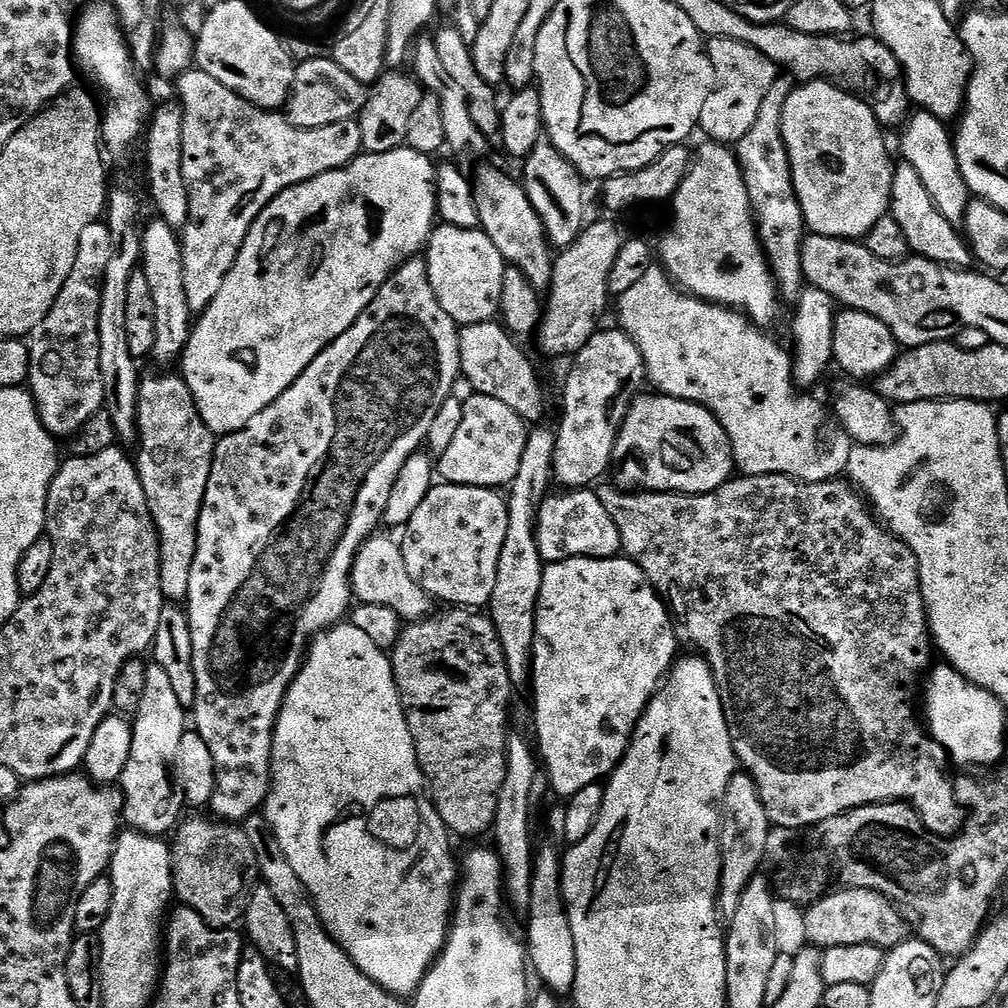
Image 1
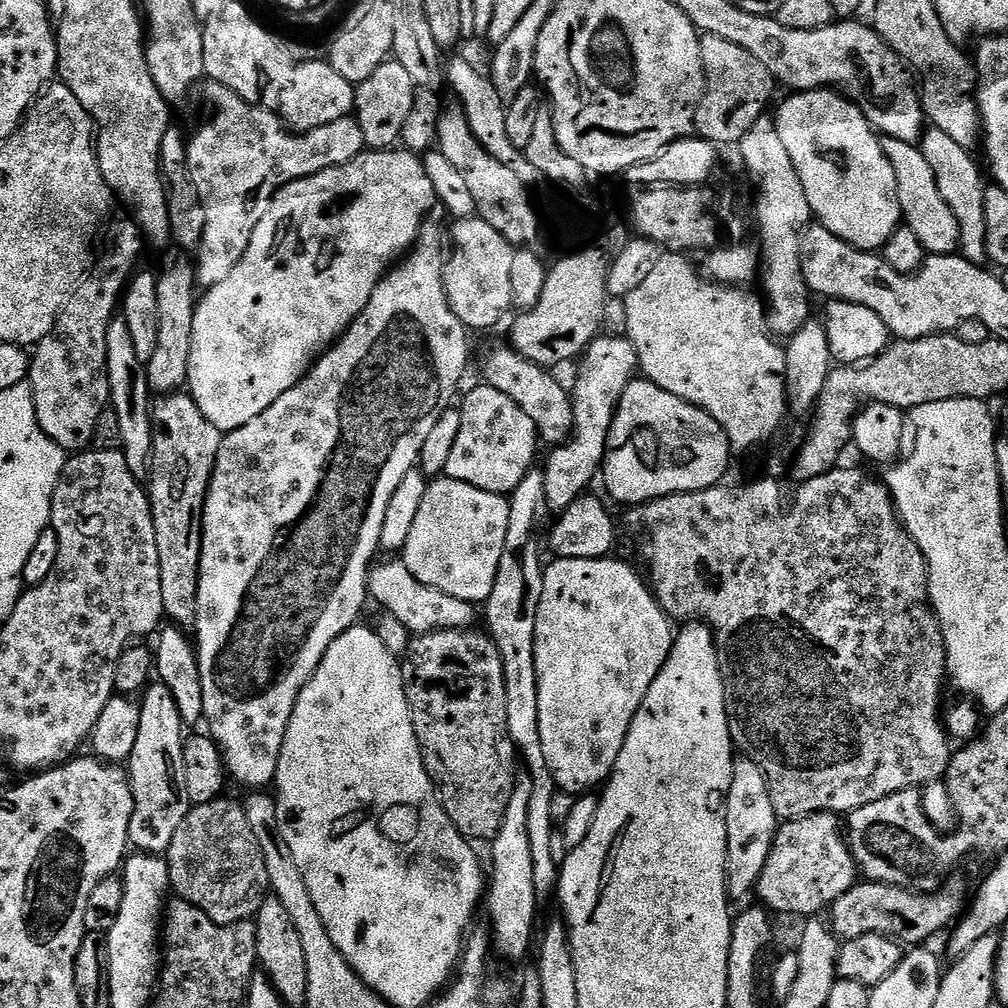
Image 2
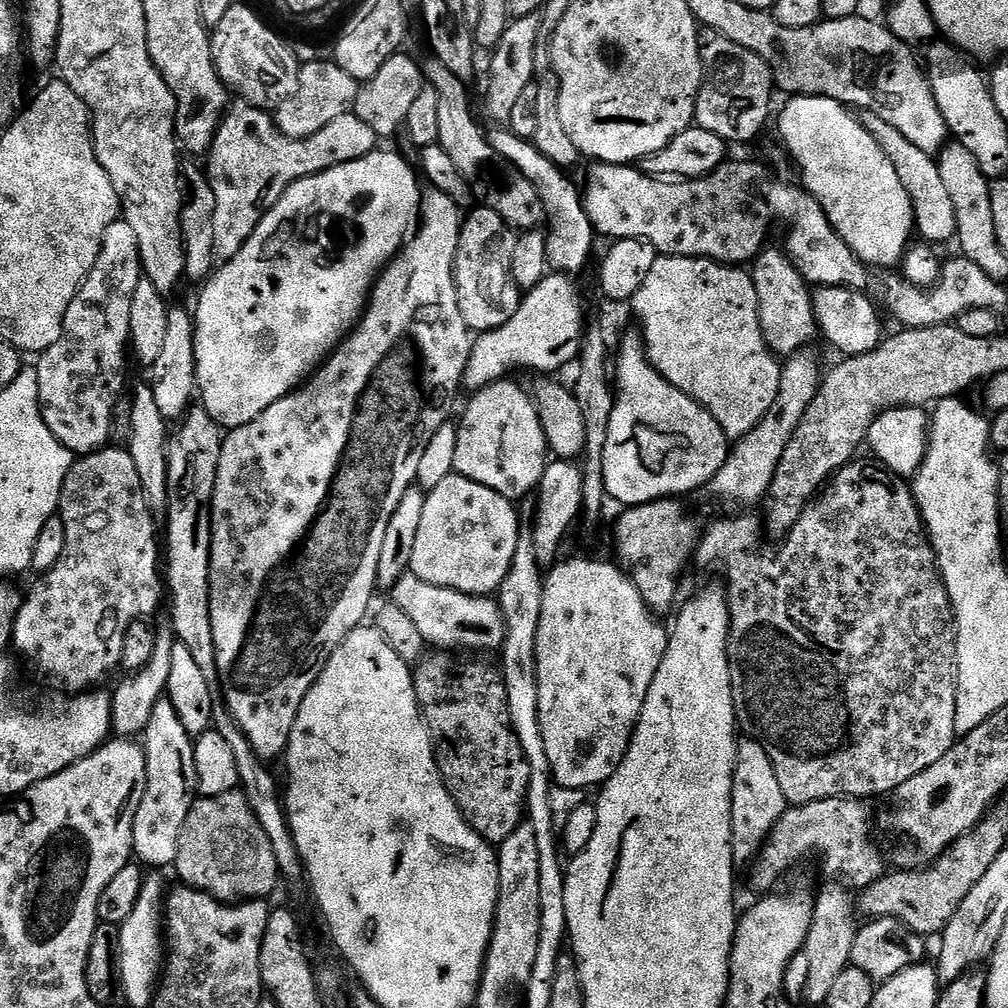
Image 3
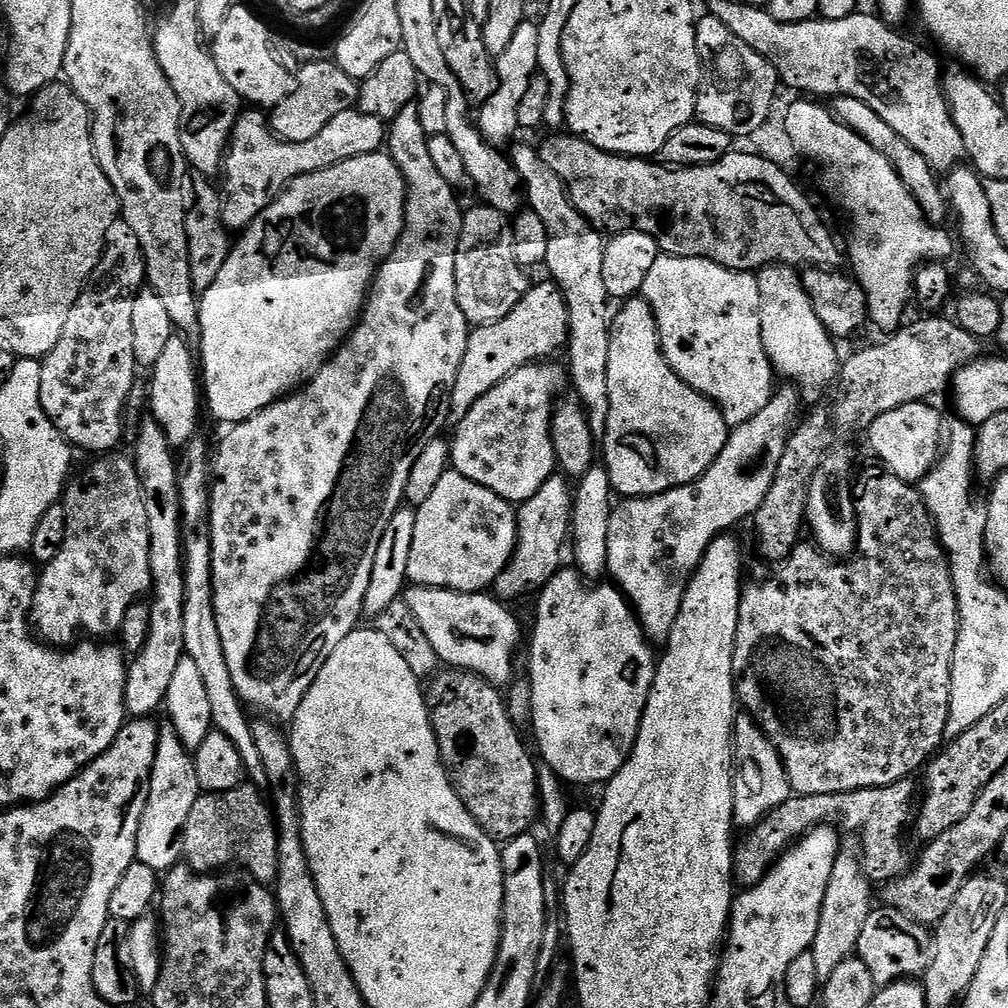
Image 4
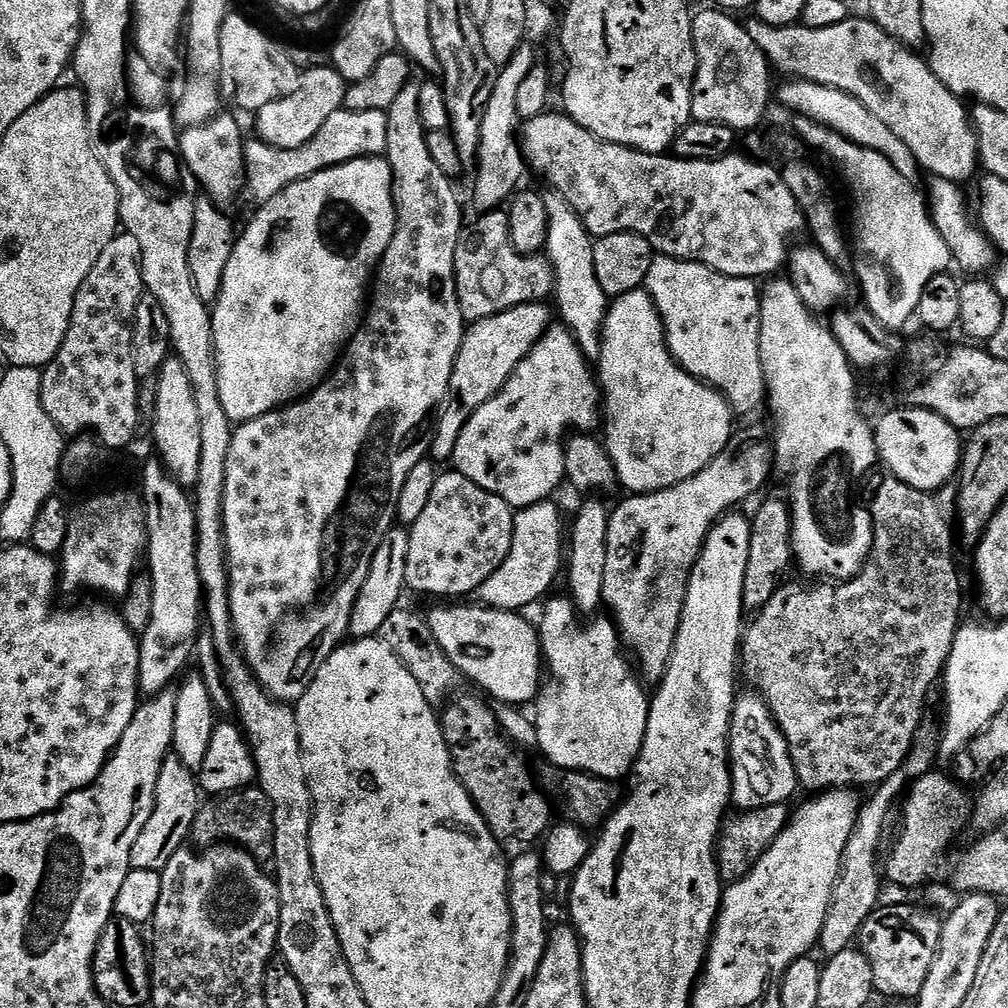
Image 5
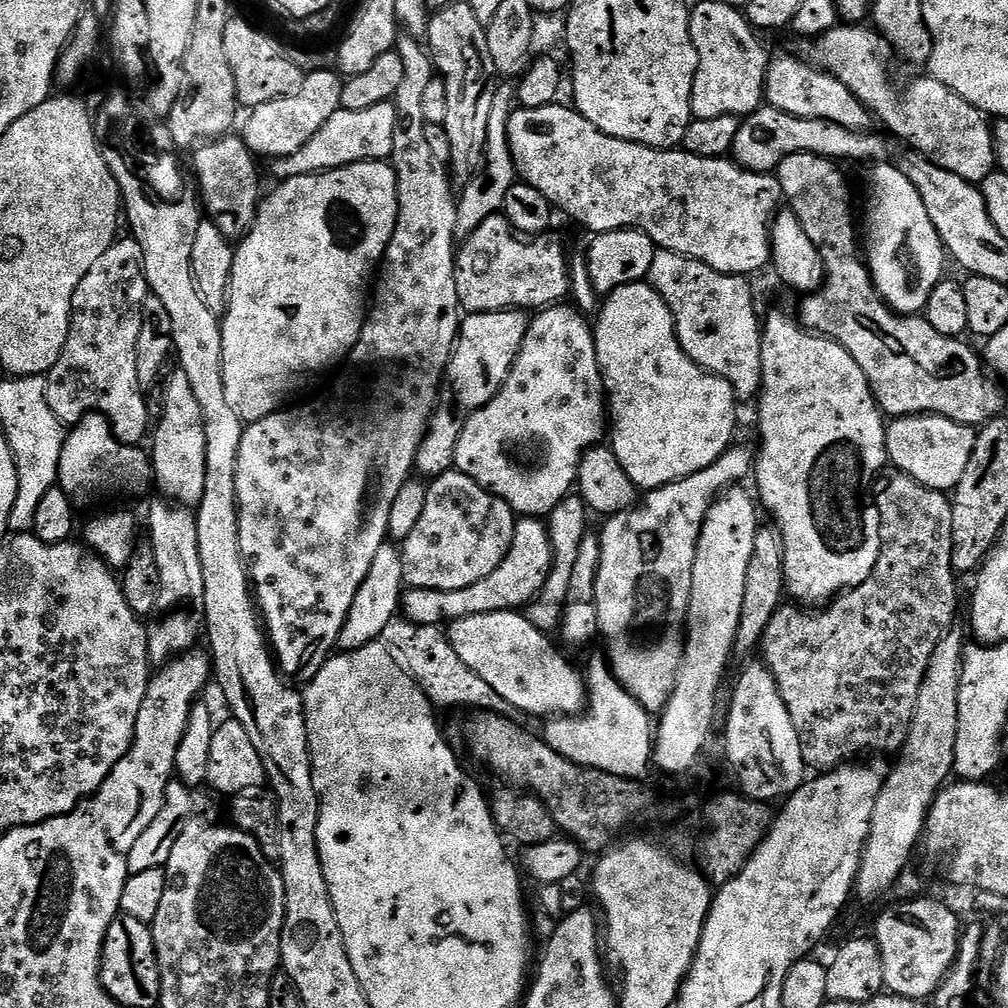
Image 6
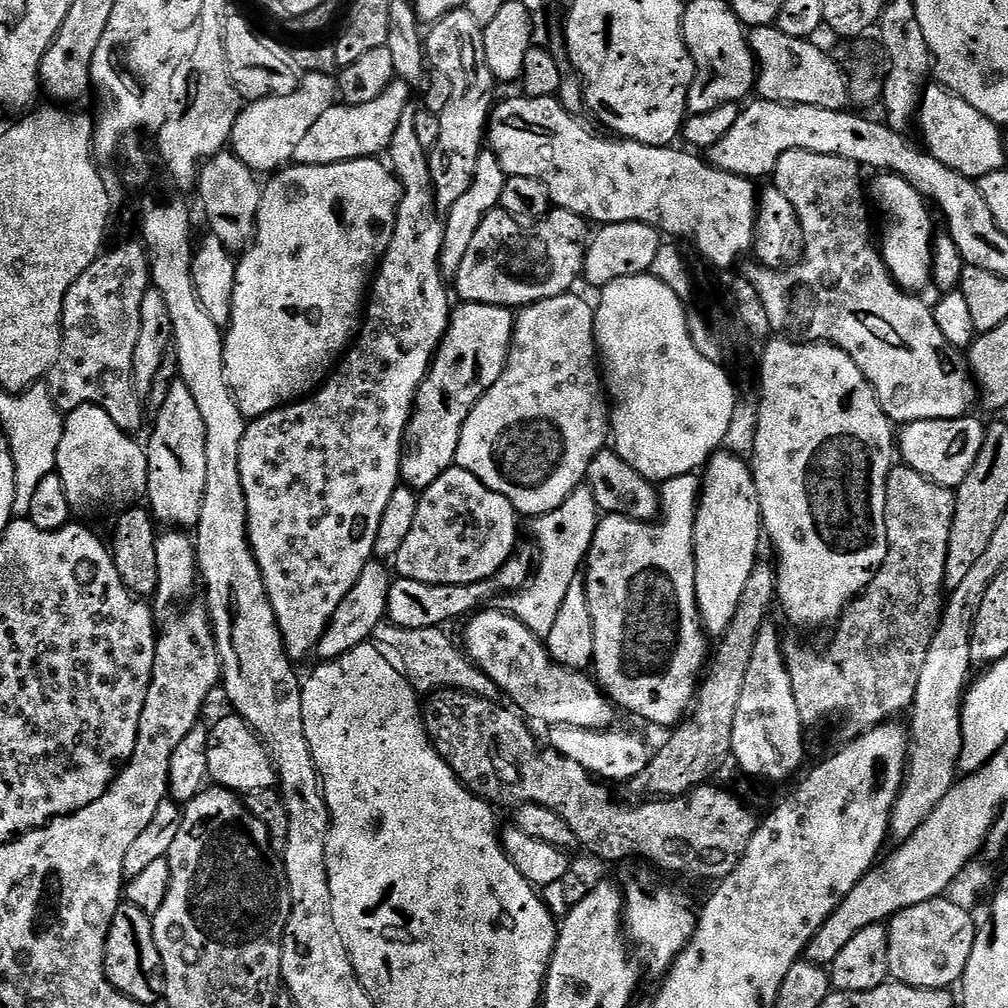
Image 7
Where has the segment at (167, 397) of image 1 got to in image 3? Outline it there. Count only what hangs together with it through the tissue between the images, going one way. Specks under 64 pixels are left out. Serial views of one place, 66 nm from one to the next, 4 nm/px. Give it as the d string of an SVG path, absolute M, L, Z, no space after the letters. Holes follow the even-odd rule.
M203 406L189 407L178 427L180 429L177 432L175 429L168 437L168 514L162 524L162 580L166 585L166 608L168 604L168 614L172 618L170 627L178 643L190 650L202 674L212 682L216 680L216 655L210 622L210 546L214 478L218 474L222 429Z

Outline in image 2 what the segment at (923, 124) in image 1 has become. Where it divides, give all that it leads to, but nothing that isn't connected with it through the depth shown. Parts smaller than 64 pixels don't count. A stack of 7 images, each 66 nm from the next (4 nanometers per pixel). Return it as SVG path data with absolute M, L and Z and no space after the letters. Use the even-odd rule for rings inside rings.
M930 128L925 131L921 137L920 149L934 172L938 190L946 198L950 210L954 211L955 217L958 218L959 253L970 262L981 266L985 265L988 260L985 244L985 194L987 189L978 166L971 157L971 151L943 134L940 128Z

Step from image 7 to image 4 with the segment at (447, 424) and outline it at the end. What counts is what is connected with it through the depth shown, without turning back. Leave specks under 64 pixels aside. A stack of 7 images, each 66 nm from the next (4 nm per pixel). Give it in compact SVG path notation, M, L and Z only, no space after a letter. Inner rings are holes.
M551 282L533 283L528 293L510 310L506 318L493 324L481 324L471 329L462 366L458 366L458 378L452 391L452 406L448 410L448 424L455 426L470 414L474 402L482 398L502 378L527 364L552 358L555 352L563 353L568 343L568 311L559 288Z

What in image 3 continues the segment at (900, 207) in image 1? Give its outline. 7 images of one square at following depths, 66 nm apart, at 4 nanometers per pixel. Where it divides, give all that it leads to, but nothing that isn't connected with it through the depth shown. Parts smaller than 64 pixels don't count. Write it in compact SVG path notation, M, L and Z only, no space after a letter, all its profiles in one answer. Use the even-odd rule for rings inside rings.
M864 112L862 123L865 130L882 146L882 154L890 158L890 166L894 166L894 171L898 173L898 178L902 186L906 188L906 194L912 203L914 218L916 219L915 231L918 233L921 241L927 242L933 246L941 246L949 239L950 241L956 235L956 220L954 204L951 202L951 196L945 189L942 178L939 174L939 166L934 159L933 153L918 150L910 138L905 138L899 130L894 130L878 114L873 112Z

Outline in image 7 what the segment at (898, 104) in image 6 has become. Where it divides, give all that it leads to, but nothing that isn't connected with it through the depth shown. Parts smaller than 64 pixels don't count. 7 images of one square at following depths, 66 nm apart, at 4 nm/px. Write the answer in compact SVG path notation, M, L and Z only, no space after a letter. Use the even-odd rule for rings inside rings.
M929 86L920 98L918 128L924 135L923 147L931 152L942 166L950 166L958 174L980 181L986 174L994 174L1005 167L1004 136L1001 125L995 124L986 114L974 110L970 102L955 96L947 88Z

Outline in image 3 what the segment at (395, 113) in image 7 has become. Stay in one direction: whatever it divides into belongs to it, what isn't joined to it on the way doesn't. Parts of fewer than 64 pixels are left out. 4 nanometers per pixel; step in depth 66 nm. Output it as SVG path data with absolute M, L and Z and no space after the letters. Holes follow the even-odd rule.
M236 102L229 107L221 120L218 130L212 139L212 147L206 153L208 168L206 175L208 184L214 192L214 248L213 253L221 261L232 260L238 250L242 250L244 243L254 234L258 222L264 217L264 213L272 208L280 200L288 187L307 176L316 176L319 172L330 170L339 164L354 162L363 156L369 156L377 151L378 137L362 118L358 118L355 111L342 114L342 118L334 118L327 126L322 126L318 134L310 134L306 138L290 138L282 134L276 128L276 121L265 109L256 108L247 102Z

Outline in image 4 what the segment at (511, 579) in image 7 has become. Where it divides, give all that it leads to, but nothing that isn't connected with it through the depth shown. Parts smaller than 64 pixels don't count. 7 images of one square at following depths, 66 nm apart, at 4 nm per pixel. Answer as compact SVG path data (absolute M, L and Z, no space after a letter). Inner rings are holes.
M554 474L542 482L542 490L538 490L534 498L519 505L516 514L516 551L494 585L495 595L501 601L520 600L523 596L531 597L539 593L546 582L550 582L550 578L554 578L554 574L560 571L560 559L563 556L565 559L566 541L572 531L573 491L573 485L563 475Z

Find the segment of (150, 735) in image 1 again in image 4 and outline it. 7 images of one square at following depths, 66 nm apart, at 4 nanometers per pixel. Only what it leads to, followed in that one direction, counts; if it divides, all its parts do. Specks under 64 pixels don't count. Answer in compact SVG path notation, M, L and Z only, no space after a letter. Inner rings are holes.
M171 726L161 727L160 741L156 747L154 766L150 774L146 810L138 826L136 858L139 863L150 866L158 874L167 873L168 869L181 863L182 852L178 841L186 826L186 818L190 818L190 810L201 794L193 753L186 746L182 746Z

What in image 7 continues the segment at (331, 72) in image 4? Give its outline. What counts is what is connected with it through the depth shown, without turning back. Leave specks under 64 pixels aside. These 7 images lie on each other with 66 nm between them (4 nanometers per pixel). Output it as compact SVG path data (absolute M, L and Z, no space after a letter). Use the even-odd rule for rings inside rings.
M310 73L301 79L300 87L286 98L262 98L245 103L234 122L231 151L257 174L275 173L293 163L302 138L310 134L310 126L326 114L338 100L338 84L331 75Z

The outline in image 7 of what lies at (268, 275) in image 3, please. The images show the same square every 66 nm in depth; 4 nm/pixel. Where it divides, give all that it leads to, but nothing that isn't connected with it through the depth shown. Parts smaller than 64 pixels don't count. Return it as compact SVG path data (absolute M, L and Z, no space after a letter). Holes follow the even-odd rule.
M369 158L322 166L293 163L279 169L269 179L273 180L263 185L256 219L256 239L249 244L247 252L239 257L236 265L232 321L224 332L224 373L228 379L228 389L232 391L238 410L245 418L265 416L268 412L274 412L277 408L285 407L315 392L328 379L349 345L355 341L362 323L362 313L366 308L366 293L373 279L374 269L394 238L394 226L400 206L400 181L387 163L379 164L380 162L379 159Z

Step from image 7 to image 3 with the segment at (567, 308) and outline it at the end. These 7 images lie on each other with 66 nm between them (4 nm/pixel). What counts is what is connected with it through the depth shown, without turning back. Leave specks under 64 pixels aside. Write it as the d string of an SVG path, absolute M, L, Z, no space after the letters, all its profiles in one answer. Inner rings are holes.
M505 378L502 380L497 380L494 384L487 384L482 389L479 389L475 393L476 396L468 404L468 409L464 412L464 417L458 420L458 446L454 450L454 466L456 467L455 475L465 476L470 478L474 482L478 482L482 486L486 486L490 490L494 490L498 494L502 494L506 499L513 502L520 502L520 499L524 495L535 493L536 489L540 487L540 479L544 473L544 467L550 463L550 453L548 450L548 443L546 442L546 434L542 430L542 424L536 413L536 401L531 395L528 396L519 388L516 384L511 384L511 379Z

